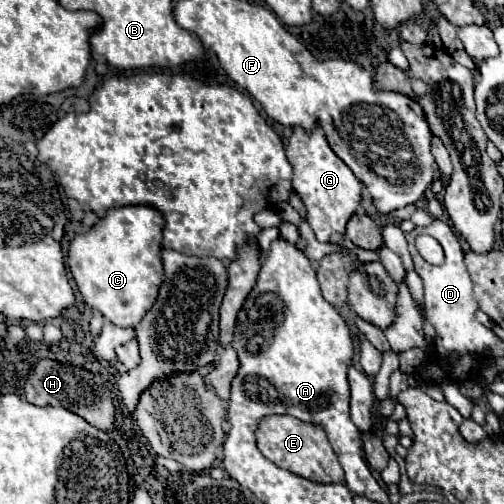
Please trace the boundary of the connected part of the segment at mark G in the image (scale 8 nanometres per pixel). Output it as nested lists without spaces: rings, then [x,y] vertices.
[[[296,127],[286,145],[286,157],[294,169],[292,187],[308,209],[306,221],[310,223],[316,239],[320,243],[330,243],[330,237],[334,233],[344,235],[348,219],[356,213],[360,205],[360,179],[350,171],[350,167],[342,159],[334,155],[320,127],[316,127],[312,133]]]

